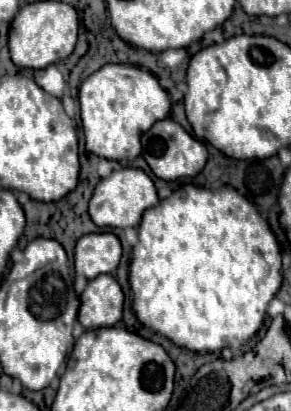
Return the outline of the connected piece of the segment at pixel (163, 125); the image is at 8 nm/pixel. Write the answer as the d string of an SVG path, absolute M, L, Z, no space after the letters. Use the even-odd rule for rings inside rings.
M162 119L156 125L152 125L148 133L142 135L142 157L146 159L156 177L164 181L176 181L182 177L196 177L208 161L208 151L204 143L194 139L180 123L172 119Z

